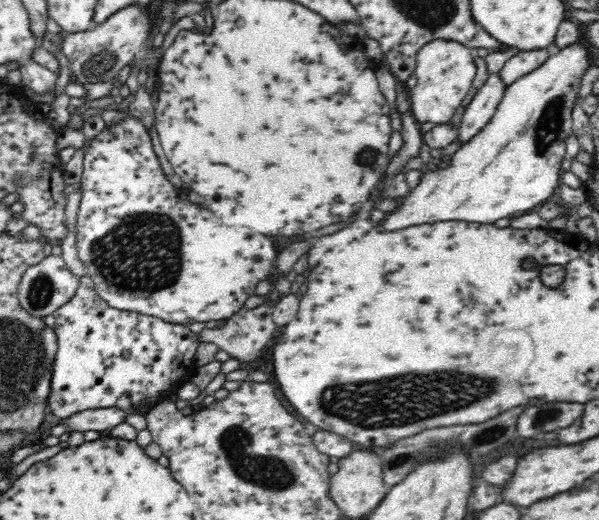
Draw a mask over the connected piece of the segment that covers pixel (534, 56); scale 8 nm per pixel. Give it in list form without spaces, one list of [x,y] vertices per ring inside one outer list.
[[[543,47],[543,49],[531,49],[531,51],[521,50],[517,55],[509,58],[502,70],[501,77],[506,85],[511,85],[525,74],[539,69],[553,54],[553,47]]]

